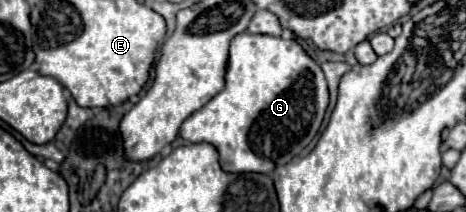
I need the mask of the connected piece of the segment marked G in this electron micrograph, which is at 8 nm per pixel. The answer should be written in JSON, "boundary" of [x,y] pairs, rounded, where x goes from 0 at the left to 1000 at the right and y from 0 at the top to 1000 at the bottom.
{"boundary":[[[521,151],[513,170],[504,170],[496,189],[496,236],[491,236],[491,311],[496,330],[487,330],[487,358],[483,358],[483,415],[457,453],[436,509],[427,509],[423,528],[414,528],[393,585],[388,585],[388,651],[401,660],[401,670],[448,670],[466,698],[470,736],[474,736],[474,783],[479,802],[487,811],[564,811],[564,821],[577,821],[594,792],[599,755],[603,755],[603,783],[624,764],[633,736],[642,736],[650,717],[650,698],[672,660],[672,642],[680,632],[689,575],[693,575],[693,547],[697,547],[697,509],[706,491],[706,434],[702,434],[702,387],[697,387],[697,358],[685,321],[685,302],[676,283],[667,283],[655,236],[633,198],[633,189],[607,189],[607,179],[594,179],[594,170],[564,170],[564,160],[534,160],[534,151]]]}

